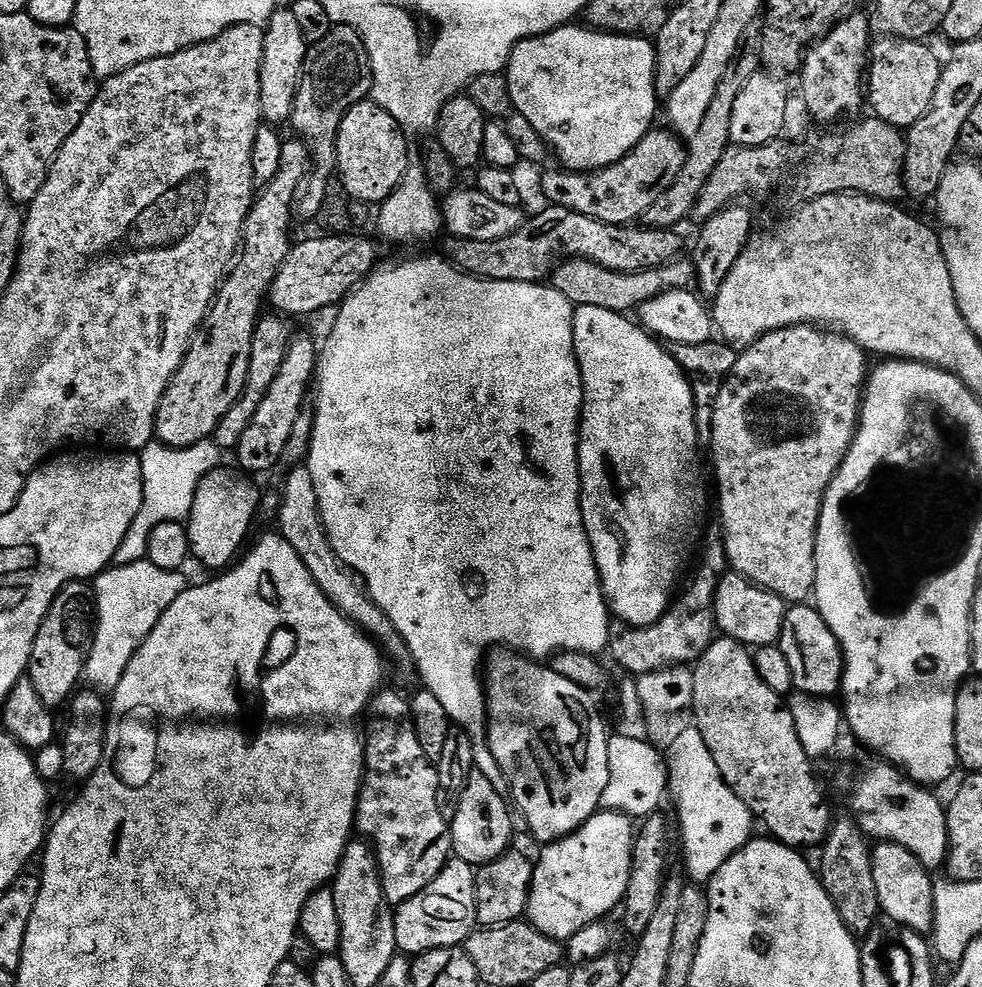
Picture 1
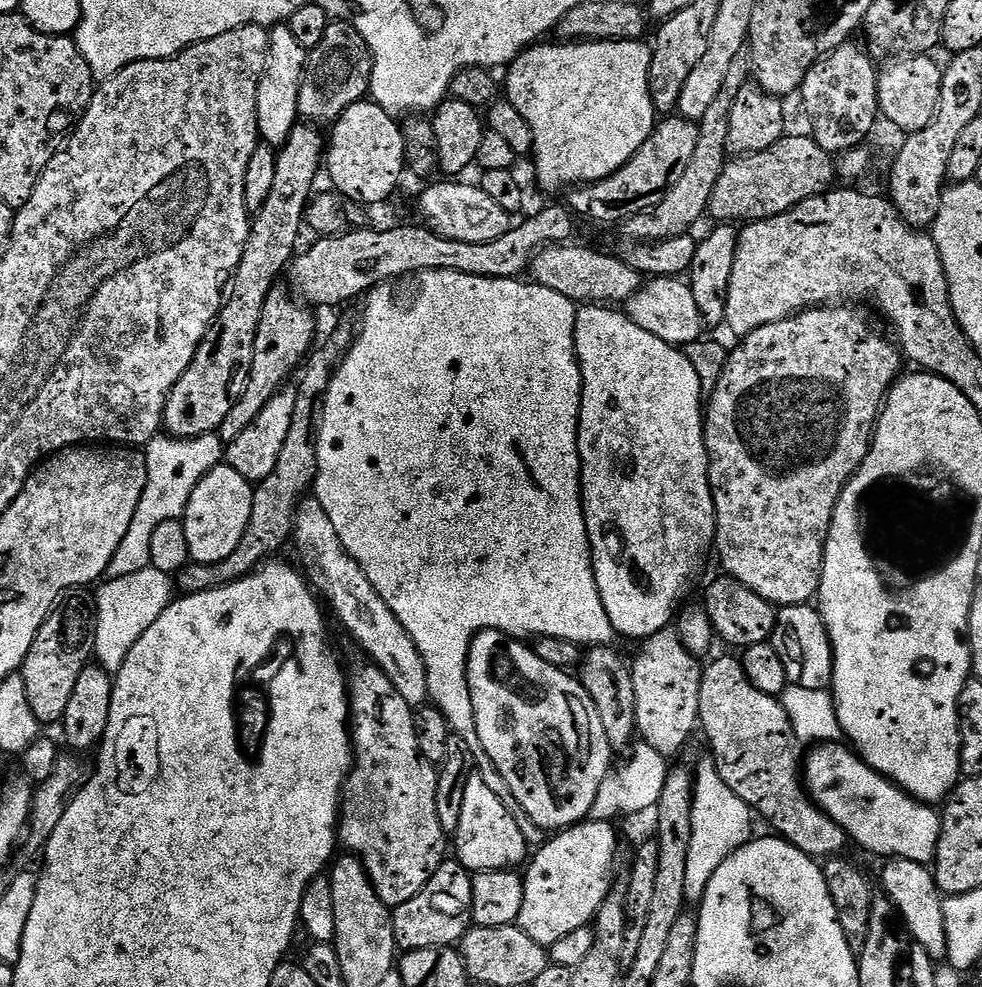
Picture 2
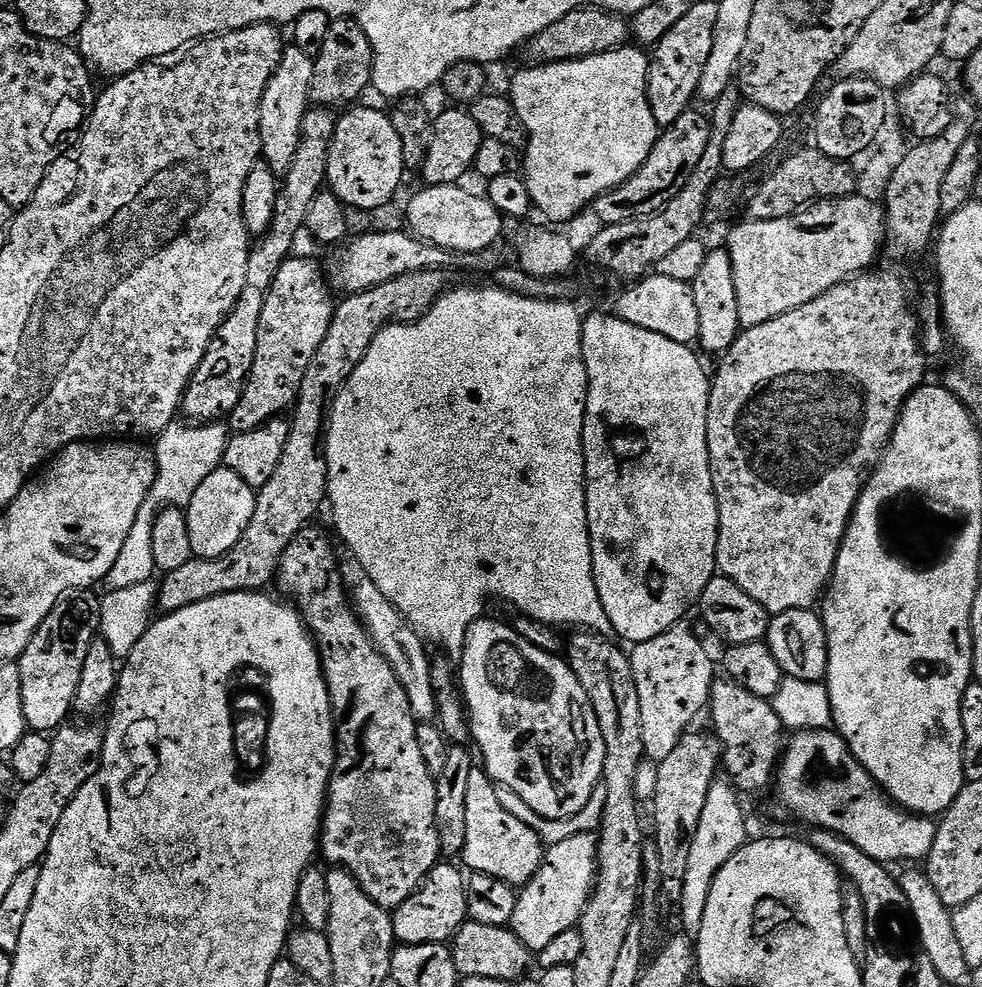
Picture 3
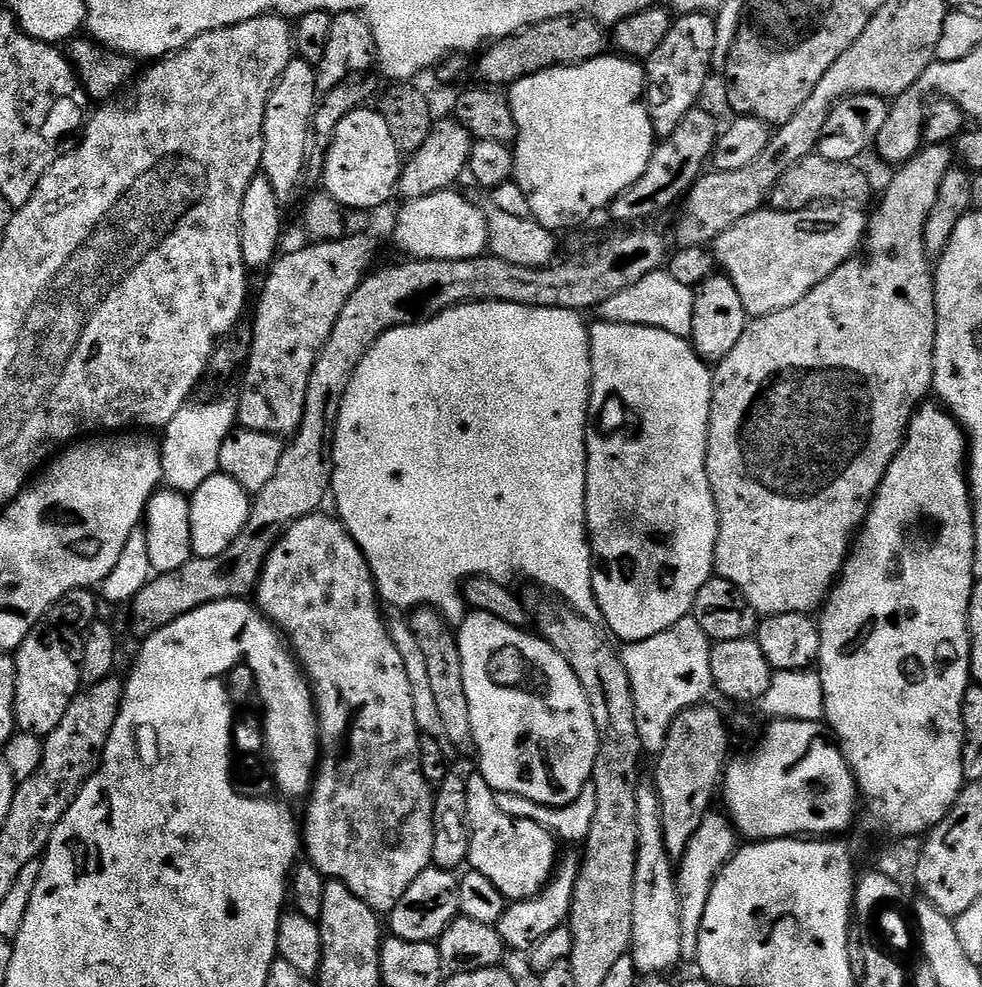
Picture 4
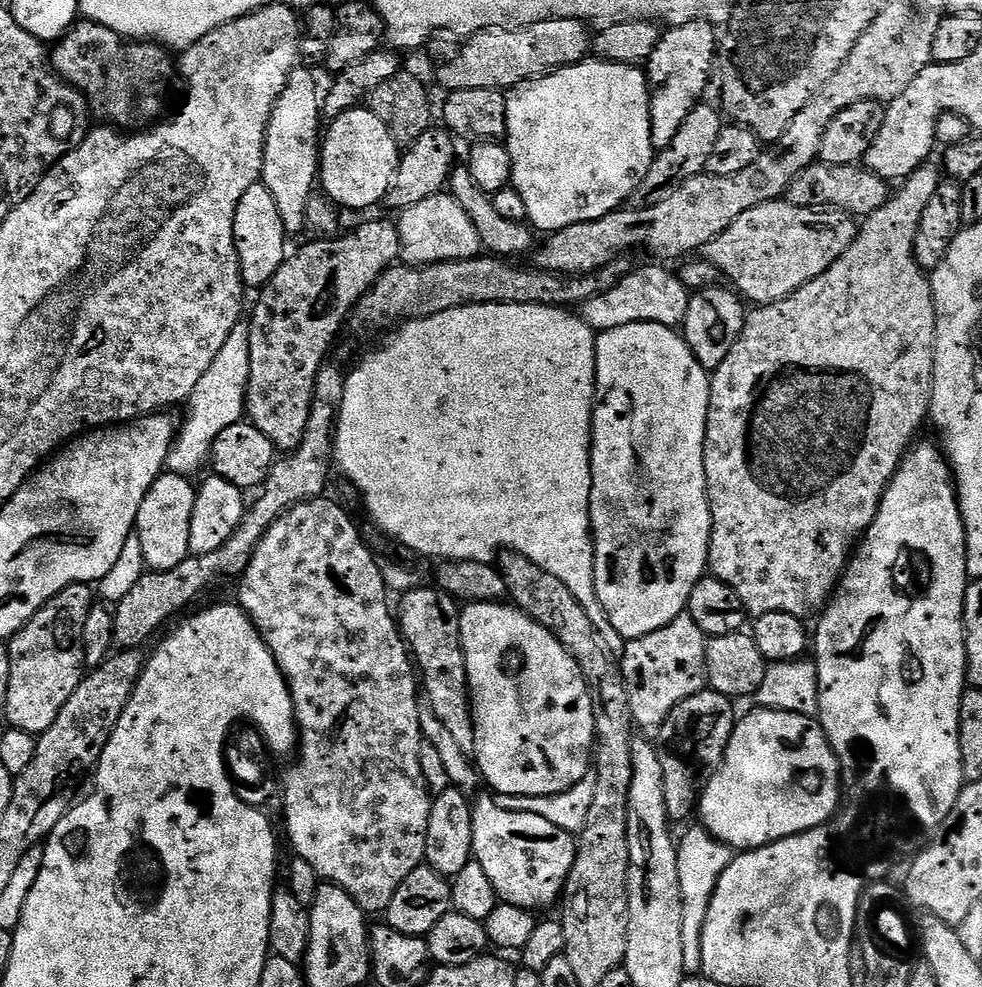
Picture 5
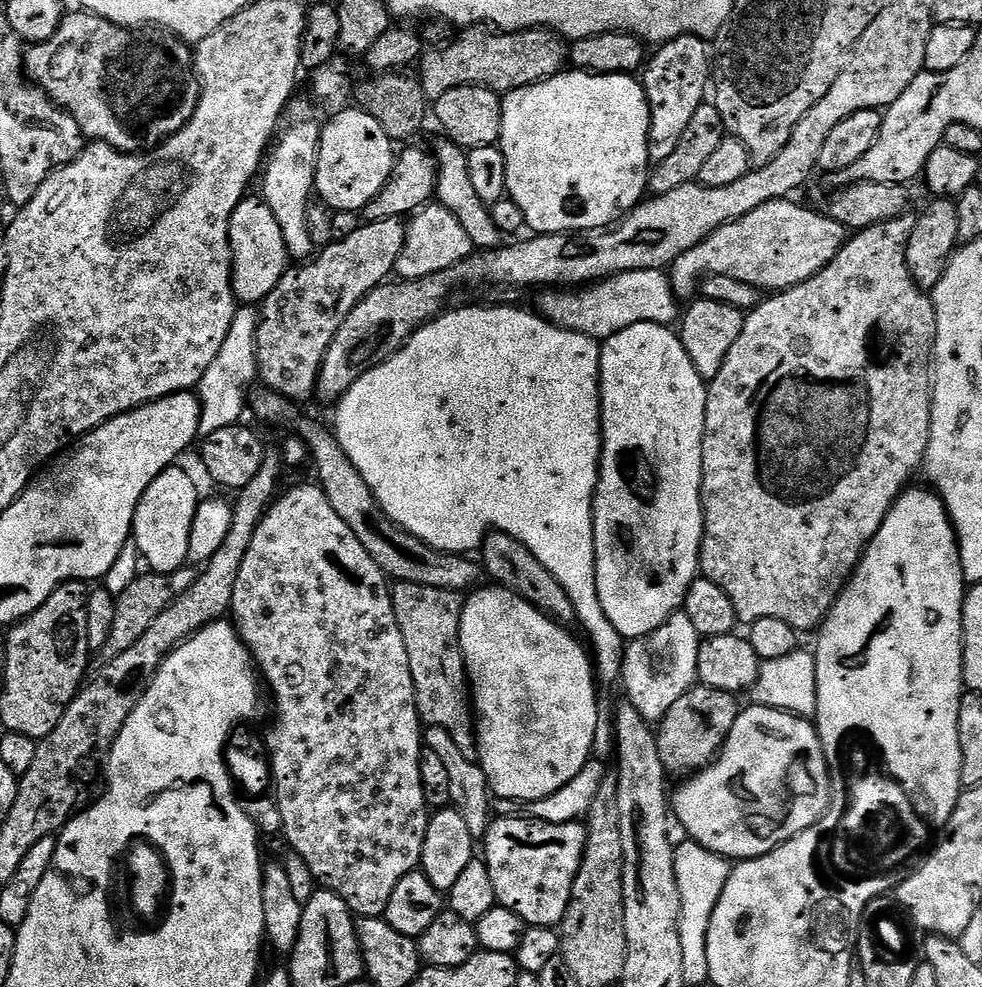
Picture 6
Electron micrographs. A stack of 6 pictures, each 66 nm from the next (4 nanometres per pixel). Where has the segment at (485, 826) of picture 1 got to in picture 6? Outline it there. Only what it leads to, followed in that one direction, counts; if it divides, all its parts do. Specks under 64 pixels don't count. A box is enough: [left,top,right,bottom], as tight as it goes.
[482,815,588,928]

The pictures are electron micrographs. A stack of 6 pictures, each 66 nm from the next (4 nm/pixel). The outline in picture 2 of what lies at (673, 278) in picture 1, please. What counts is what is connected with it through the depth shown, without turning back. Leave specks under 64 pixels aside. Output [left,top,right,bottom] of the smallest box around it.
[530,242,642,306]

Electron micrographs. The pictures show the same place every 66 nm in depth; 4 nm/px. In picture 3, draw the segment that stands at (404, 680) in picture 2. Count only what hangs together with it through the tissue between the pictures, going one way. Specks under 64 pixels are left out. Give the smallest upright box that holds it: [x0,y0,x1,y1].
[342,562,437,723]

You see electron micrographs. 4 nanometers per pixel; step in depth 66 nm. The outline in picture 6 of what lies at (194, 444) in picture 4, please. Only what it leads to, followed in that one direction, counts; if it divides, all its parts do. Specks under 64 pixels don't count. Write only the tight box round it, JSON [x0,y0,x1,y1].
[198,307,258,436]

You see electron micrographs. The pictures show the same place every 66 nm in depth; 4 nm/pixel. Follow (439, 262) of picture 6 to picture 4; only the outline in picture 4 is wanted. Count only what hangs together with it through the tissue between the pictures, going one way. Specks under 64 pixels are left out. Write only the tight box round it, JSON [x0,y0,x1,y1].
[396,190,488,260]

